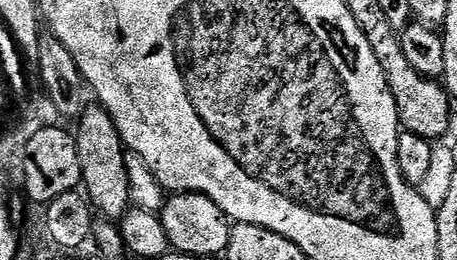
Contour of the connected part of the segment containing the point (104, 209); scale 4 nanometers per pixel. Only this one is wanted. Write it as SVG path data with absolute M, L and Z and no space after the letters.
M90 105L86 108L75 125L83 190L88 195L90 203L104 218L119 221L131 207L125 142L121 140L121 134L113 118L100 105Z

